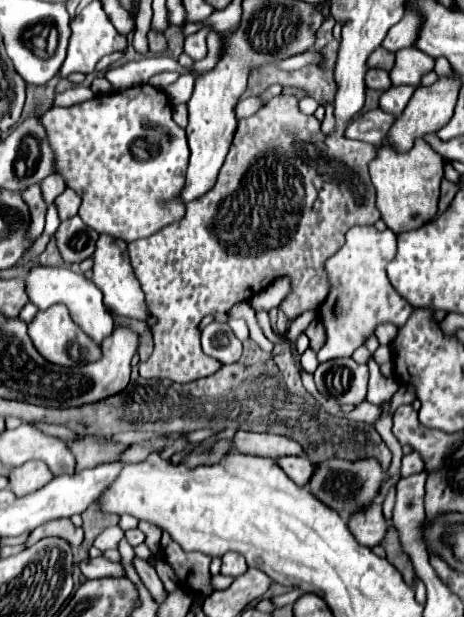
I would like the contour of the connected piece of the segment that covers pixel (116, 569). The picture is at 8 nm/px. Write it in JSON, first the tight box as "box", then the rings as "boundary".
{"box":[80,555,124,579],"boundary":[[[104,555],[96,559],[80,561],[80,571],[86,579],[100,579],[100,577],[124,577],[124,567],[108,561]]]}

